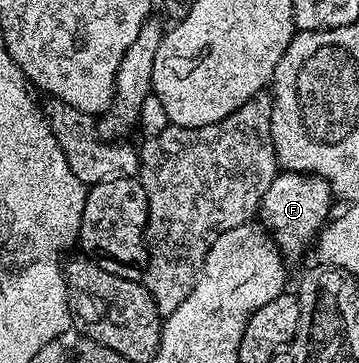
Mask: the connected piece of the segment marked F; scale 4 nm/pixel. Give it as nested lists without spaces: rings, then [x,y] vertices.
[[[281,170],[274,177],[274,181],[270,181],[266,197],[262,197],[258,219],[275,241],[280,254],[285,260],[292,261],[307,247],[309,250],[314,237],[324,230],[325,223],[329,222],[333,214],[332,203],[334,204],[332,187],[325,179],[319,179],[317,175],[302,175],[299,171]]]

